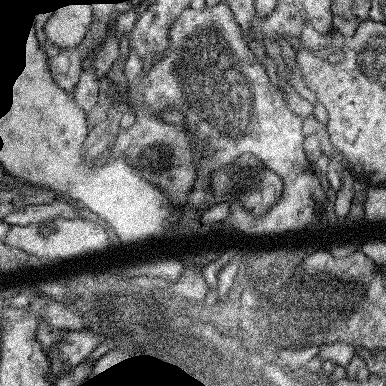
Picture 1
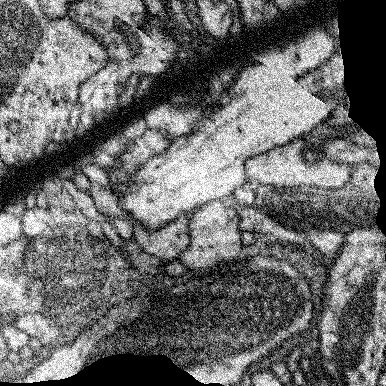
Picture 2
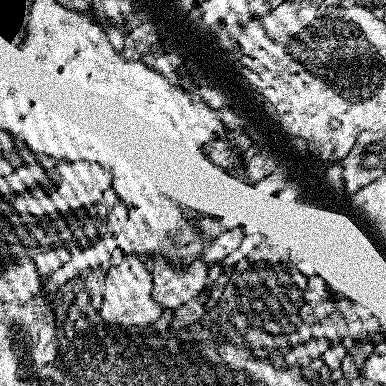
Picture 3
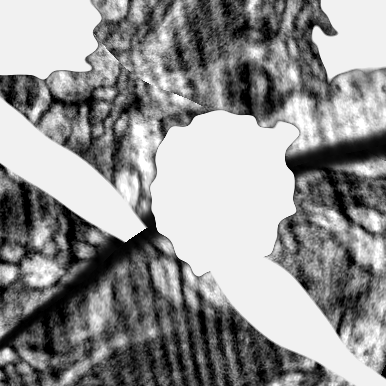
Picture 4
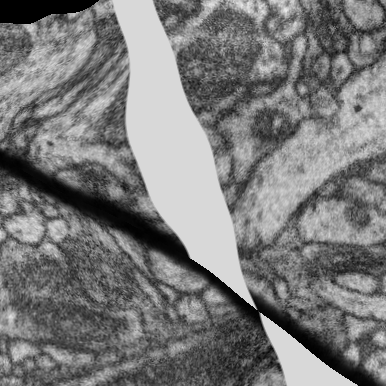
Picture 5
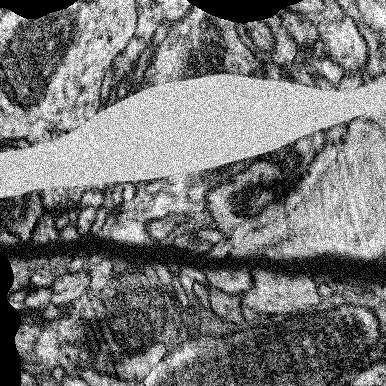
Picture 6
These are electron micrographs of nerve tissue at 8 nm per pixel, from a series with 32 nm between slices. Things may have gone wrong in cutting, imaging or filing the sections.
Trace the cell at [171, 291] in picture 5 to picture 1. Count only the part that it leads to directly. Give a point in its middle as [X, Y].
[209, 273]

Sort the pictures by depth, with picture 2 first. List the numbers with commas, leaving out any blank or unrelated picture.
2, 3, 6, 4, 5, 1

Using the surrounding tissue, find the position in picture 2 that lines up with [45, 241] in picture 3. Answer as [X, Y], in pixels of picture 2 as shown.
[330, 218]

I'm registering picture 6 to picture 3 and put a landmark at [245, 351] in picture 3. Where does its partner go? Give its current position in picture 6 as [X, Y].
[176, 346]

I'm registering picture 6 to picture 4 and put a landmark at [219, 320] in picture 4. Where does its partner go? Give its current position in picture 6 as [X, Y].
[290, 322]

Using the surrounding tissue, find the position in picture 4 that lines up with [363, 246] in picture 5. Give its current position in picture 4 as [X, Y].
[367, 179]

